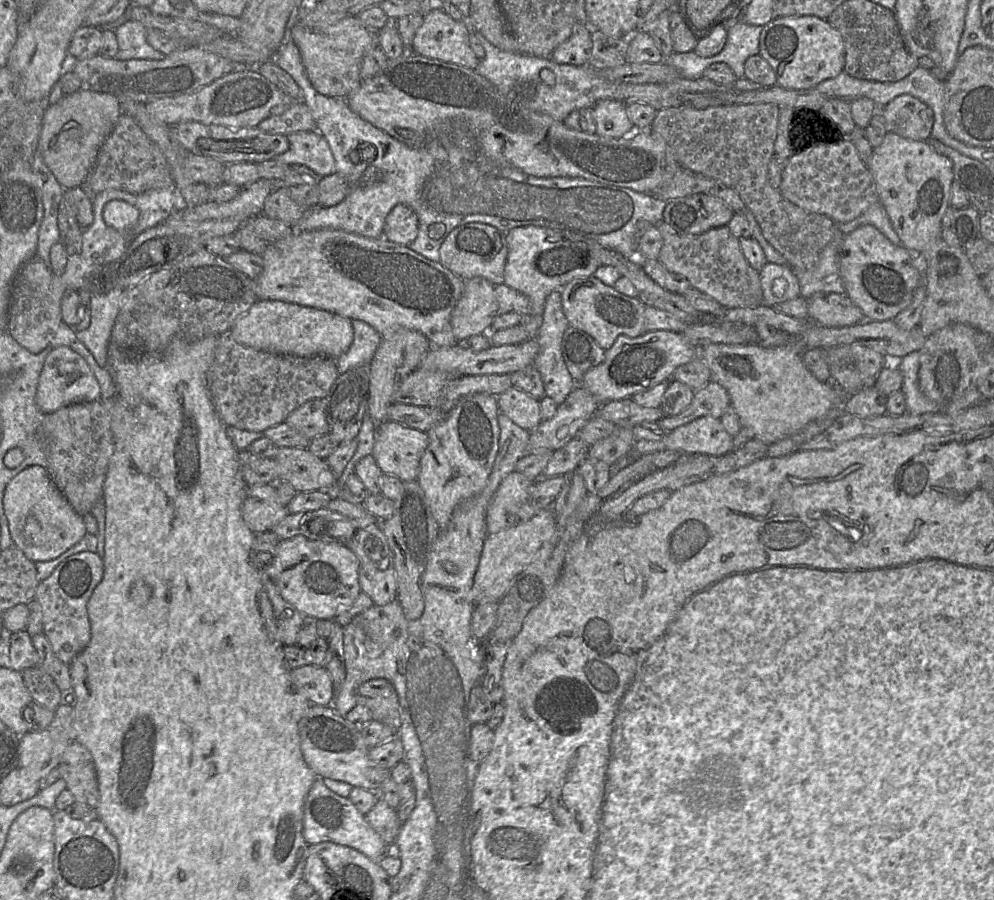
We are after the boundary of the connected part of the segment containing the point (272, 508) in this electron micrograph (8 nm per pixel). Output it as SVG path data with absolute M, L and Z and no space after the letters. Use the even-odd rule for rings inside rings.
M274 484L249 485L242 504L242 517L254 533L271 531L289 511L281 504Z

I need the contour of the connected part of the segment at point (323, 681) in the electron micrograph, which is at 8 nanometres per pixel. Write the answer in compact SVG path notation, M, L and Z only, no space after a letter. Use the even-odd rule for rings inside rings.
M307 664L291 670L291 677L310 704L332 706L334 686L327 669Z

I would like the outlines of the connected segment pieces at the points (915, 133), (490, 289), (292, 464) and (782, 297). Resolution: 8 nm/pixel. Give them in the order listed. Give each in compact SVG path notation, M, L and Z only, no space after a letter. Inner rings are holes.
M903 94L880 108L887 132L911 140L927 141L931 137L934 114L921 100Z
M482 277L471 278L464 283L464 291L456 304L450 325L455 339L465 343L467 339L479 334L490 334L492 323L496 317L506 313L517 313L522 316L532 314L530 300L522 293L508 287L504 283L493 284Z
M279 447L274 460L279 481L290 483L297 493L329 490L338 483L327 462L307 448Z
M766 263L759 271L763 293L762 305L775 305L800 296L799 281L794 270L785 265Z

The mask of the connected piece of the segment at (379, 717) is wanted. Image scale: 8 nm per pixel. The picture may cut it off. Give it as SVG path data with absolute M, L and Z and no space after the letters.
M384 678L371 679L362 683L356 690L357 704L364 705L371 713L373 720L382 722L395 731L401 726L399 697L393 684Z

